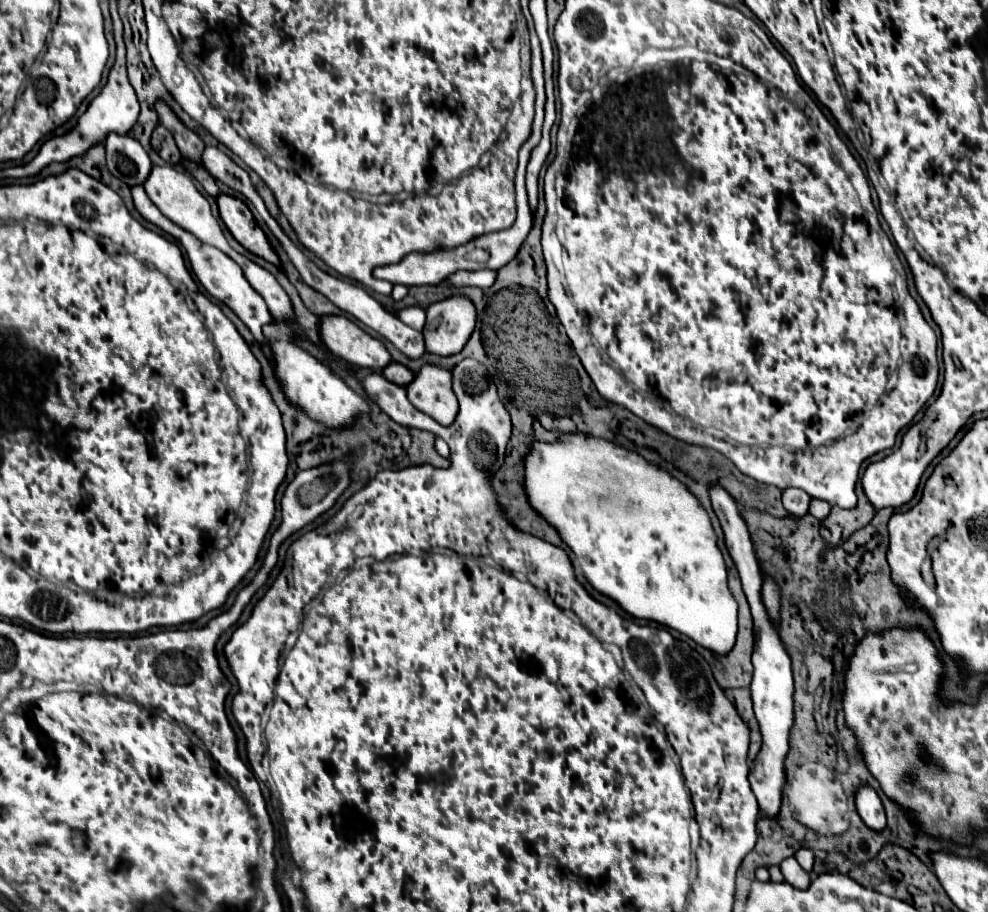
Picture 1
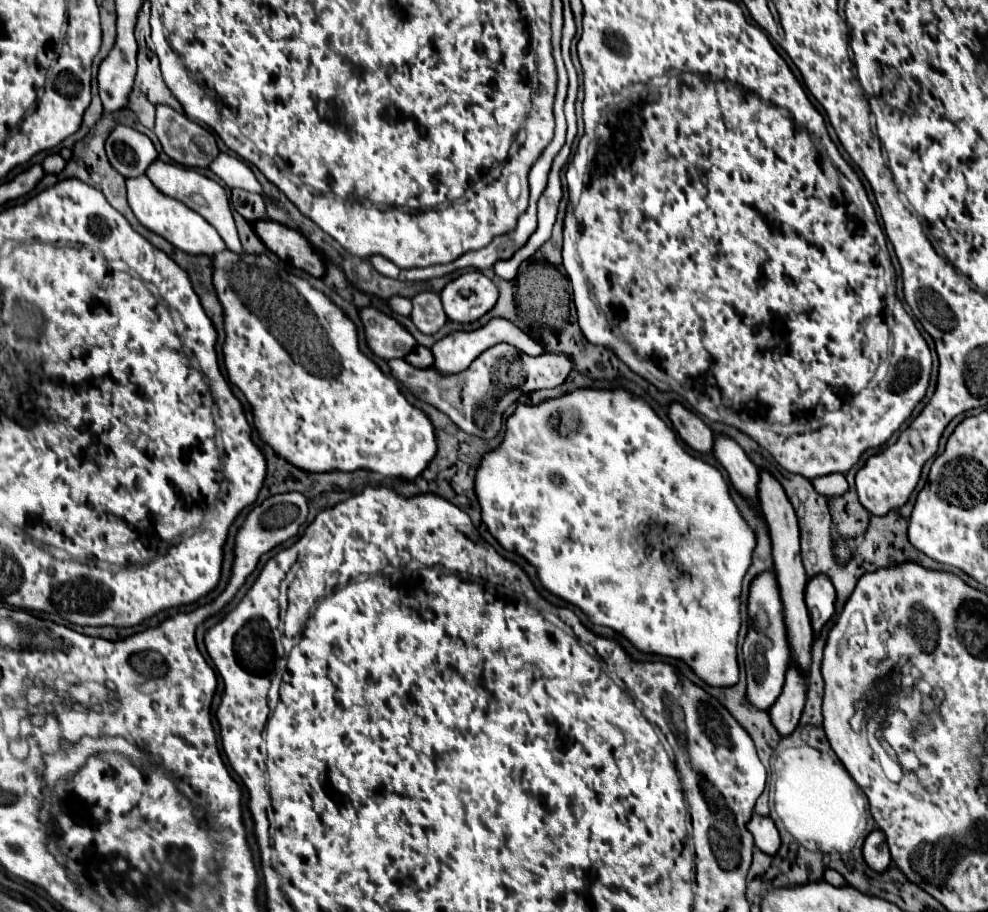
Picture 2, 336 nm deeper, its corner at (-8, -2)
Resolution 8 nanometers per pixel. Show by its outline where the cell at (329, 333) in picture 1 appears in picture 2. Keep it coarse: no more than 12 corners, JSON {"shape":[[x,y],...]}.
{"shape":[[372,307],[360,311],[366,345],[380,359],[416,347],[402,325]]}

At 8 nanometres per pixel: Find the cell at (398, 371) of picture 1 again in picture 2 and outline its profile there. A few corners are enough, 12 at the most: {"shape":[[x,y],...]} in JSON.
{"shape":[[416,345],[406,361],[428,369],[434,363],[430,349]]}

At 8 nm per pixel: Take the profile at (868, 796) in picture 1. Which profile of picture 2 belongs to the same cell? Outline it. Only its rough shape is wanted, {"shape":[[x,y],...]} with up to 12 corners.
{"shape":[[880,829],[864,841],[864,859],[874,871],[890,867],[890,851]]}

